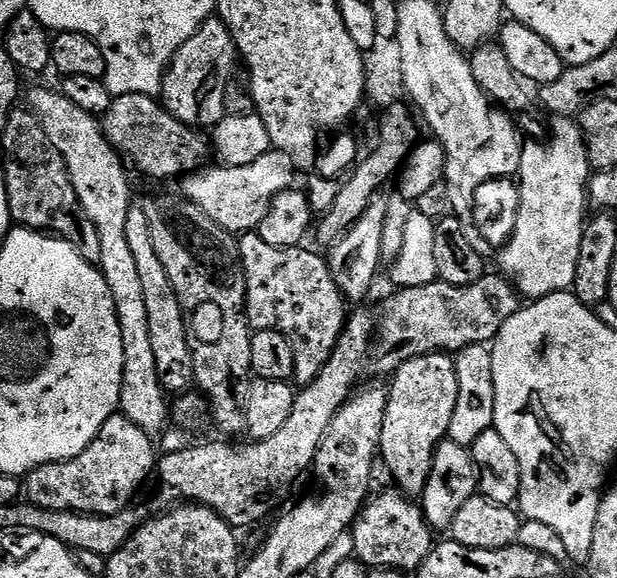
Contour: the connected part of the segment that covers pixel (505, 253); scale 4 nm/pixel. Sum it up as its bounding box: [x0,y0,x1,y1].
[498,116,593,300]

